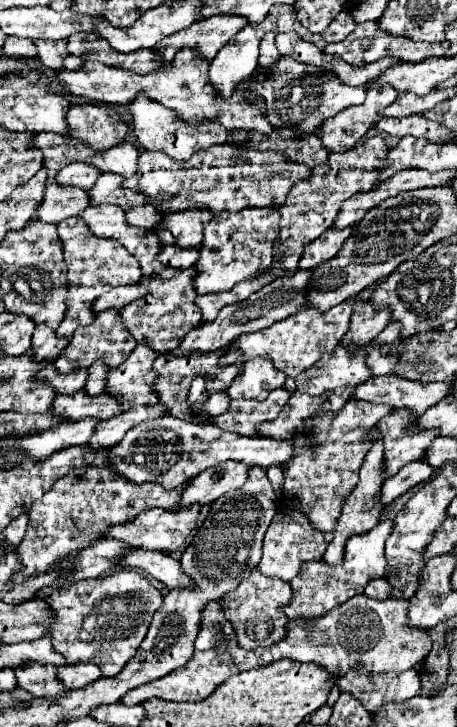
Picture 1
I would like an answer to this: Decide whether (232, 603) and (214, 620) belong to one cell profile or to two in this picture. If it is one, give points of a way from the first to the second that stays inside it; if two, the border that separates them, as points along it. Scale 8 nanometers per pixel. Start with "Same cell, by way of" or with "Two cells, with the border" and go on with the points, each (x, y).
Two cells, with the border (220, 599), (220, 605), (222, 605), (223, 607), (225, 618), (227, 618), (227, 620), (231, 622), (231, 624), (235, 627), (238, 643)

